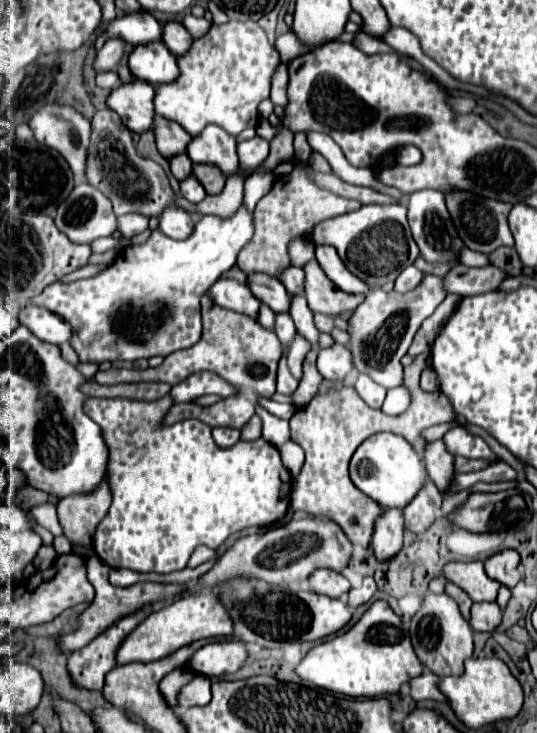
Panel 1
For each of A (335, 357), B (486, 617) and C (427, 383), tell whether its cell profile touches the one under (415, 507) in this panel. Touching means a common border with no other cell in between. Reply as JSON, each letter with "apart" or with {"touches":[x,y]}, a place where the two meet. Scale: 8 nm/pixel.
{"A":"apart","B":"apart","C":"apart"}

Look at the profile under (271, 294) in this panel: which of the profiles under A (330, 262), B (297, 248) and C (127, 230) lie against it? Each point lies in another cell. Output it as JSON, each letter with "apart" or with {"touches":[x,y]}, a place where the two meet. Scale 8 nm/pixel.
{"A":"apart","B":"apart","C":"apart"}

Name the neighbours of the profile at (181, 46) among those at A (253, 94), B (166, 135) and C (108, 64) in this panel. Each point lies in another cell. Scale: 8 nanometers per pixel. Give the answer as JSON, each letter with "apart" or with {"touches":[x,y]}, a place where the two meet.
{"A":{"touches":[187,50]},"B":"apart","C":"apart"}

